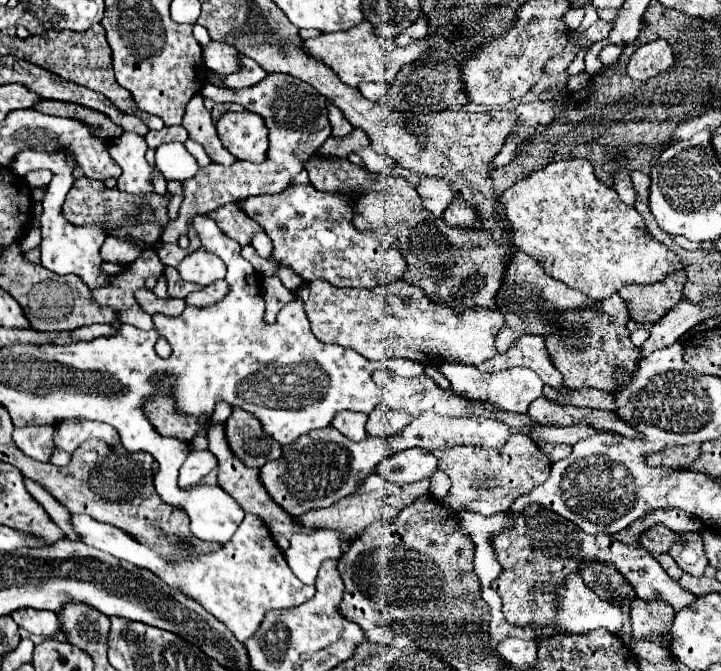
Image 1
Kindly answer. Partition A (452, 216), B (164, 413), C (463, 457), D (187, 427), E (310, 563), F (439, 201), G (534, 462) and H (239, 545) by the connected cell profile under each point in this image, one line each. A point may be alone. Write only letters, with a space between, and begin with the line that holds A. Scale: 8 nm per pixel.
A
B D
C G
E
F
H

